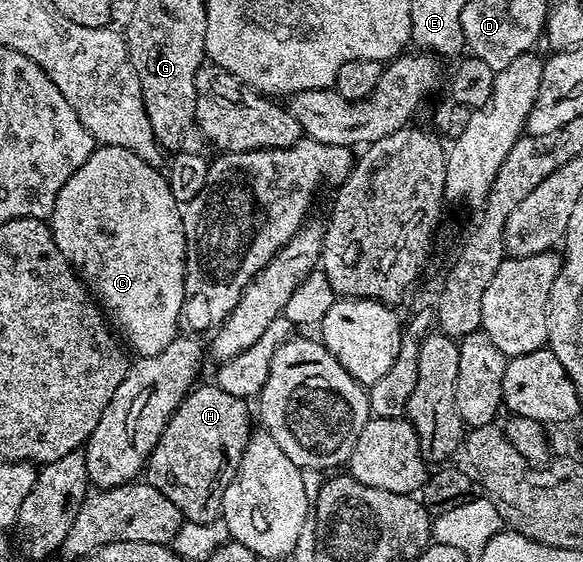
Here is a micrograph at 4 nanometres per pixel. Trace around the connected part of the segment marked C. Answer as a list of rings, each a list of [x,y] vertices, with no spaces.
[[[98,145],[94,153],[88,155],[84,167],[60,187],[54,214],[49,217],[48,224],[54,232],[56,247],[64,251],[86,288],[100,302],[103,314],[120,334],[121,340],[131,350],[134,348],[138,357],[160,355],[160,351],[164,351],[164,347],[168,347],[168,343],[180,333],[186,274],[182,209],[168,187],[165,172],[124,147]]]

